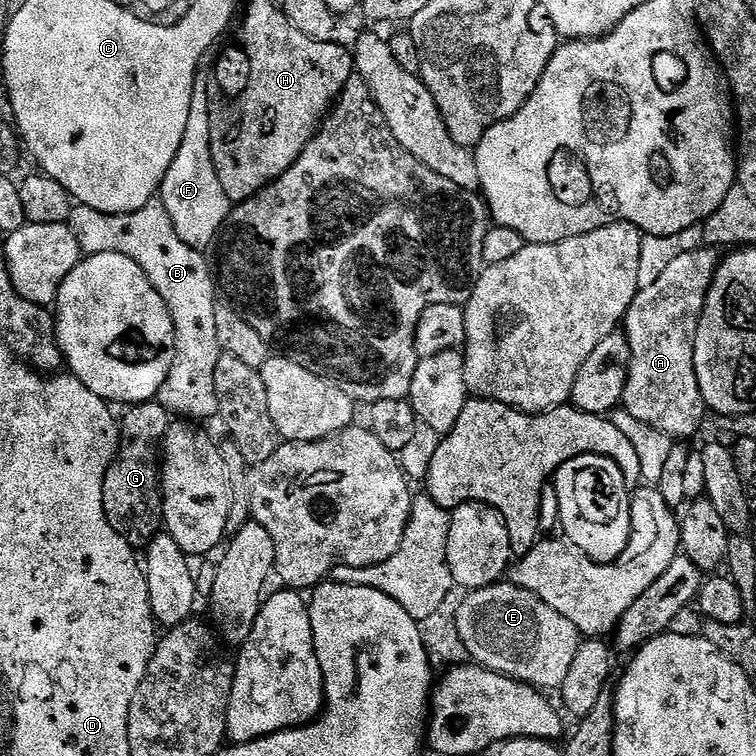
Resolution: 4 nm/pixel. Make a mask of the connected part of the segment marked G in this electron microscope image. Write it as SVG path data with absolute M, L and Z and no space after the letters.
M159 402L134 404L125 412L128 413L125 414L124 420L122 416L119 421L120 450L106 470L106 478L102 486L102 506L113 530L132 548L144 550L154 537L161 535L164 522L164 493L160 486L160 473L162 445L170 423L170 414Z

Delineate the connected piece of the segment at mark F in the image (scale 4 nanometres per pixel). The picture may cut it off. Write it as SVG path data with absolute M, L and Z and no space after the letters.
M197 83L192 91L190 118L186 118L186 134L182 134L182 146L178 146L178 154L174 162L170 162L170 170L166 170L166 178L160 183L158 193L158 199L166 206L166 214L170 214L170 222L174 222L174 230L178 230L178 238L182 238L186 246L201 250L211 249L215 244L216 237L220 235L220 230L234 207L226 190L222 190L222 182L218 182L218 170L212 157L213 109L209 99L209 85Z

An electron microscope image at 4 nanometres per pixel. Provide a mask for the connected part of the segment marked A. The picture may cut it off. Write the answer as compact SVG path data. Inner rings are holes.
M705 246L698 250L690 250L690 254L681 254L679 258L674 258L674 262L670 262L670 267L659 276L658 282L653 282L651 286L641 288L637 292L634 302L630 306L630 310L624 316L622 331L630 342L630 370L626 378L626 390L624 391L624 399L622 401L623 411L629 412L634 418L638 418L640 422L646 422L646 426L654 426L654 430L662 430L662 434L673 438L688 438L684 436L694 435L699 430L700 423L704 420L704 412L706 413L702 390L698 386L698 374L694 370L694 342L698 334L700 319L704 313L704 303L708 297L710 286L714 282L716 267L720 265L721 259L721 253L711 246Z

